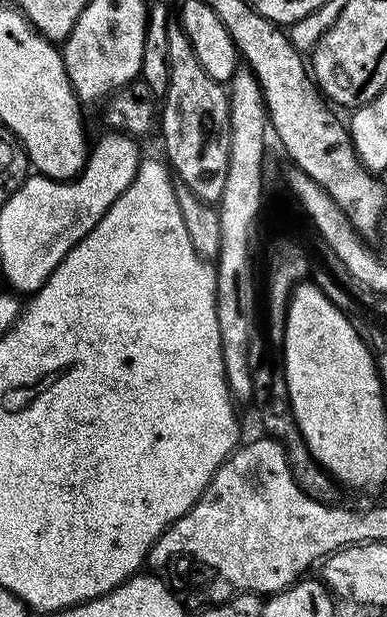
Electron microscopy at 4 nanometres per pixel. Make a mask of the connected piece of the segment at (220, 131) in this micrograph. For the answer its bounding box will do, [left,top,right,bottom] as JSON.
[159,16,230,204]

